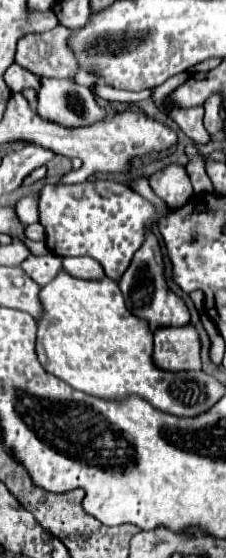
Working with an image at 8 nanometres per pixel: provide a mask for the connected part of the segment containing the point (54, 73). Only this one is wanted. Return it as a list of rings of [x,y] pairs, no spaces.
[[[64,25],[46,33],[24,35],[16,47],[16,63],[46,79],[73,77],[79,65],[68,47],[68,35],[72,35],[72,29]]]

